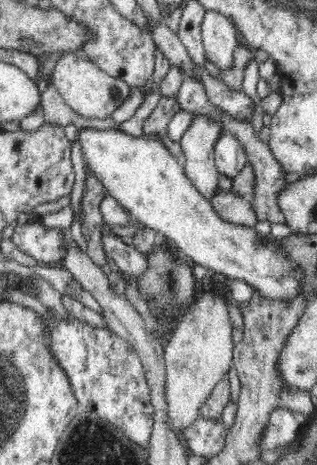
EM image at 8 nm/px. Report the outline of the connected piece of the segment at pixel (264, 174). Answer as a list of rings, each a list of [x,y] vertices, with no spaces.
[[[210,105],[210,108],[207,109],[206,115],[217,120],[225,132],[233,134],[244,147],[246,151],[246,156],[249,164],[252,166],[255,175],[255,188],[254,188],[254,199],[251,201],[253,210],[257,215],[258,220],[269,220],[271,225],[273,224],[285,224],[285,216],[279,208],[278,202],[282,189],[284,189],[288,184],[285,181],[287,172],[281,168],[279,162],[275,159],[271,148],[268,144],[265,144],[262,140],[258,138],[258,135],[255,134],[255,130],[250,123],[245,121],[238,121],[234,117],[222,113],[218,107]]]

